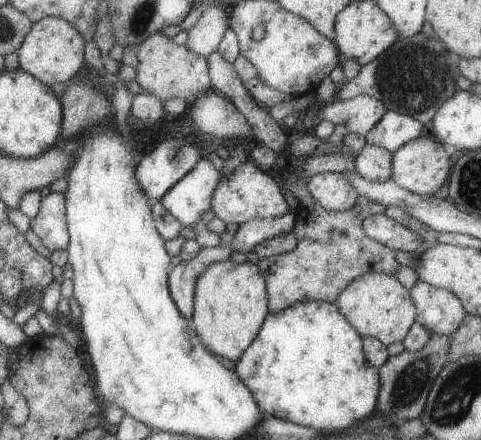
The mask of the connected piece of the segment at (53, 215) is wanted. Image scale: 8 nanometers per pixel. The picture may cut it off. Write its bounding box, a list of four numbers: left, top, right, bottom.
[30,192,68,252]

